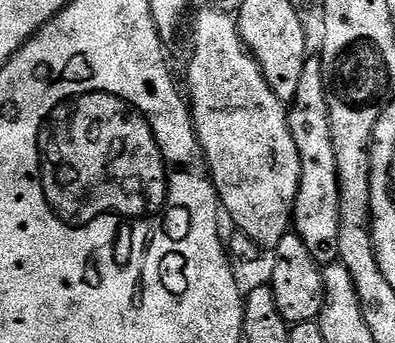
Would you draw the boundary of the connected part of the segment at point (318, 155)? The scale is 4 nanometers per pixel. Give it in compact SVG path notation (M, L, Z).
M309 58L304 62L298 94L290 101L288 108L288 125L300 155L300 185L294 213L294 231L302 238L302 242L306 242L310 254L314 254L314 258L323 266L337 259L338 230L341 226L338 158L334 158L334 138L330 134L330 114L319 59Z

